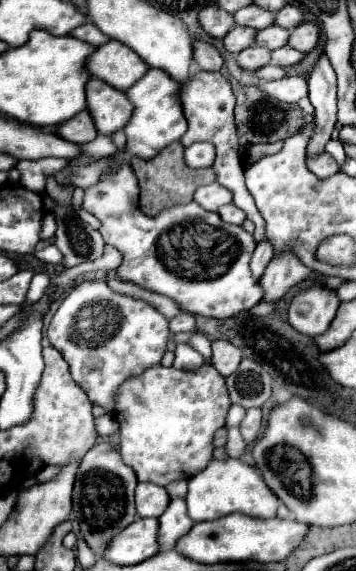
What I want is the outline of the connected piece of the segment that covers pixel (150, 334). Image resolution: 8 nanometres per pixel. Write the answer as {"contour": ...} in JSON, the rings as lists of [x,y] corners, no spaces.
{"contour":[[[103,280],[75,284],[65,300],[61,300],[47,328],[47,338],[51,346],[63,354],[73,380],[93,404],[103,406],[107,412],[113,412],[113,394],[119,384],[161,362],[167,336],[167,318],[155,306],[145,300],[117,294]]]}

